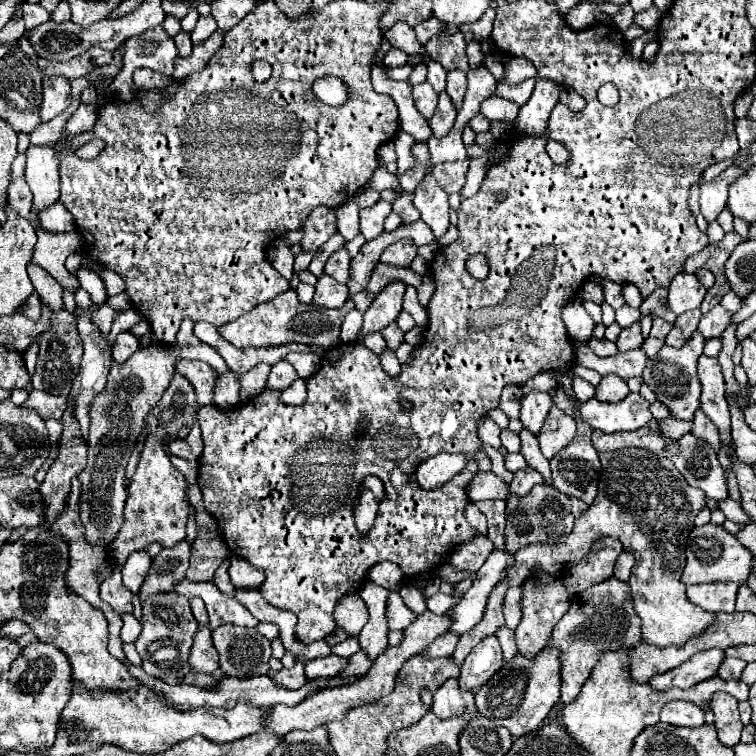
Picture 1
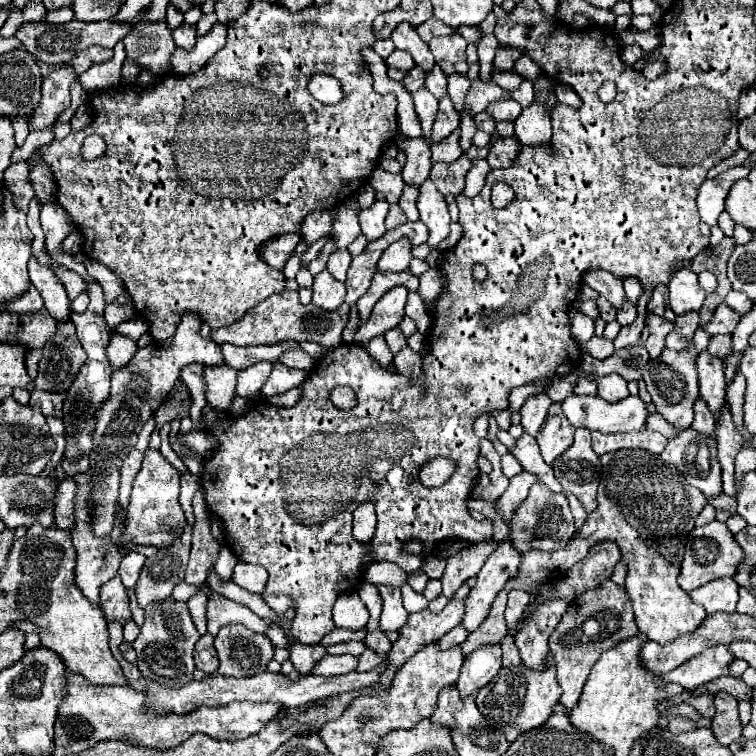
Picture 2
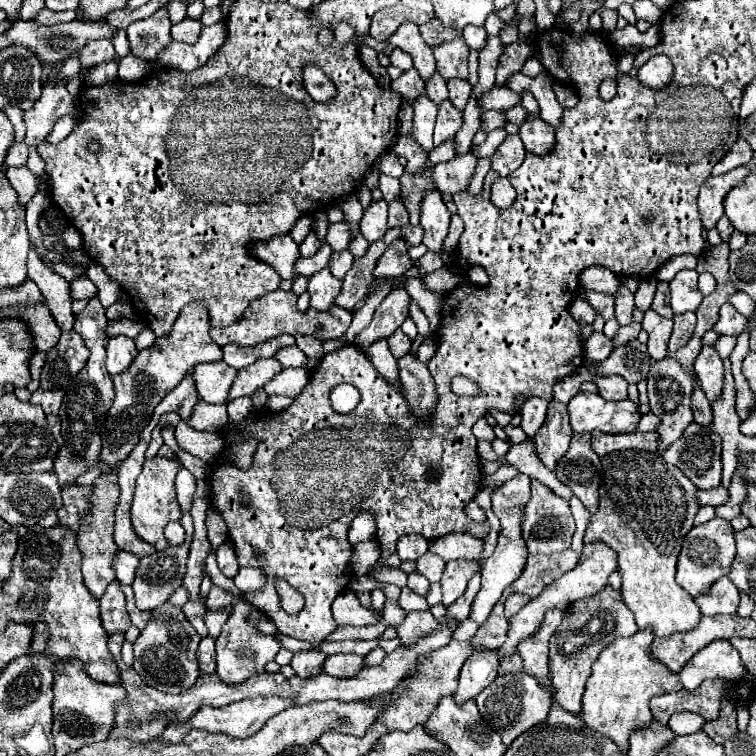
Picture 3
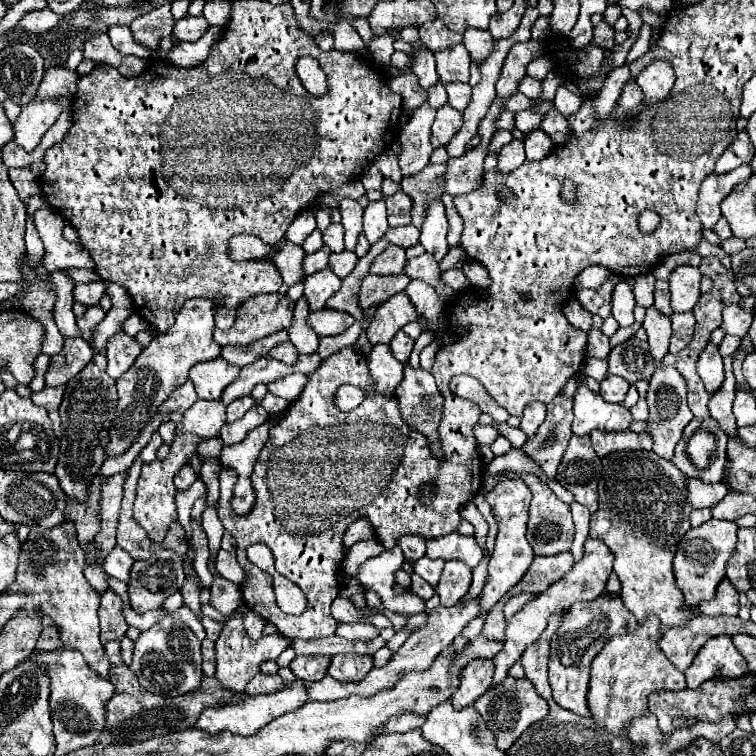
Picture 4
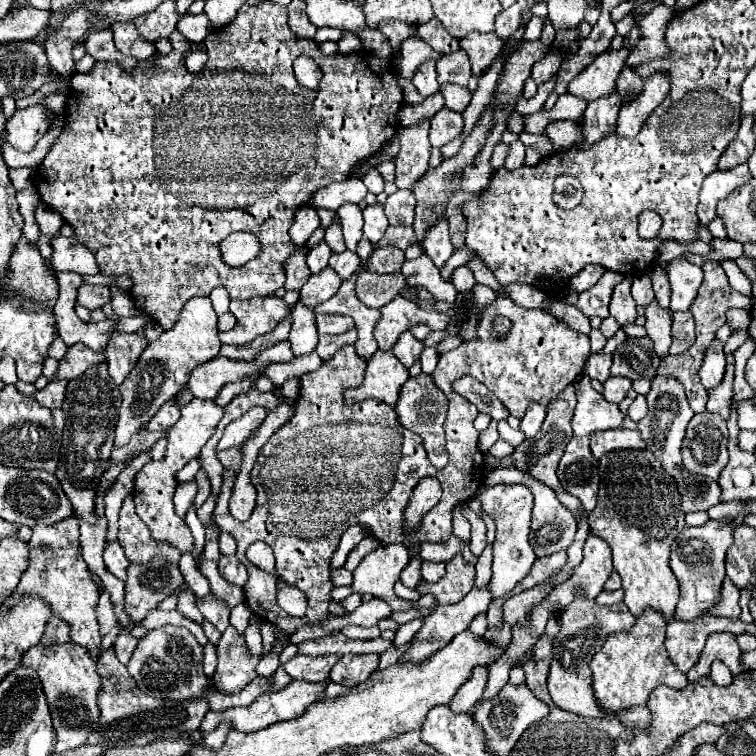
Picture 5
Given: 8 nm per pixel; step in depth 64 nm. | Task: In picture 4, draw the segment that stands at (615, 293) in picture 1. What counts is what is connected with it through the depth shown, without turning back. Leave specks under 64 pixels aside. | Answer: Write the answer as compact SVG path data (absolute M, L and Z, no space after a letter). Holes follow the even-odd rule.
M588 266L586 270L582 270L576 276L576 290L582 288L600 288L600 284L604 284L604 280L608 280L608 276L612 276L604 266Z

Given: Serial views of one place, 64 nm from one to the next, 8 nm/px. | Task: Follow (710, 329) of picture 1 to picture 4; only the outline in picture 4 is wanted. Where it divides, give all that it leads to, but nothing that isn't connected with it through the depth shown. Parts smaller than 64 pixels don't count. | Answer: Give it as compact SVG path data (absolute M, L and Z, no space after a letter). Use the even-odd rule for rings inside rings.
M730 304L730 306L724 308L724 312L722 312L722 326L720 328L726 334L736 334L736 336L744 338L748 328L750 328L750 324L752 324L752 314L744 312L736 304Z

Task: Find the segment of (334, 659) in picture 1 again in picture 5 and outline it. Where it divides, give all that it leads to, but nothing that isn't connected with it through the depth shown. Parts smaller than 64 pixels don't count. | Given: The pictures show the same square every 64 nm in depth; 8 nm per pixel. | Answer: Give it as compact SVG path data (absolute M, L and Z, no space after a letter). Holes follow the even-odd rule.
M344 654L338 658L338 664L332 668L330 678L338 684L358 686L370 678L378 668L378 654Z

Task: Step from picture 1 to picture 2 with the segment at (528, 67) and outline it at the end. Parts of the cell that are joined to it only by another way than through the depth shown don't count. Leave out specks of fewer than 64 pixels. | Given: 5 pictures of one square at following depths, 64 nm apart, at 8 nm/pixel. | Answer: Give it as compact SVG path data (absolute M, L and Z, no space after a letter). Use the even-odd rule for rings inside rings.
M520 56L520 60L516 60L512 72L516 72L522 78L528 78L528 80L536 80L542 74L538 64L534 60L530 60L528 56Z

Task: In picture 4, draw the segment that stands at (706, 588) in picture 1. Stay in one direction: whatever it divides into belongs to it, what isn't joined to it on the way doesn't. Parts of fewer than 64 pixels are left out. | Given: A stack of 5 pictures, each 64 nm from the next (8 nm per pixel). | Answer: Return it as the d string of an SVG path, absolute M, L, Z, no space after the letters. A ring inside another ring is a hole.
M724 578L720 582L720 586L716 588L714 600L700 604L698 610L708 616L722 616L722 614L738 616L738 590L732 586L732 582L728 578Z

